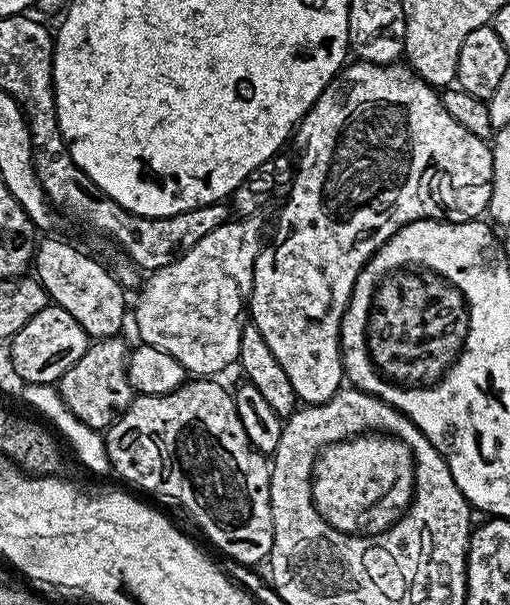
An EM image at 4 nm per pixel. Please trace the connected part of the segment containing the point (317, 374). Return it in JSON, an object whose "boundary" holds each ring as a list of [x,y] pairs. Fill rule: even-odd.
{"boundary":[[[360,59],[346,64],[341,72],[333,78],[333,82],[319,95],[319,99],[309,112],[301,118],[295,129],[295,141],[305,145],[301,149],[301,158],[297,161],[297,174],[293,177],[293,186],[289,189],[289,198],[277,217],[277,234],[273,242],[266,244],[257,257],[253,268],[253,290],[249,292],[247,313],[252,324],[263,331],[263,339],[267,339],[267,347],[279,359],[279,367],[287,371],[287,379],[291,379],[291,387],[295,387],[298,402],[305,405],[318,405],[336,395],[342,388],[345,377],[345,364],[341,361],[341,320],[349,306],[349,300],[355,287],[355,279],[361,274],[361,269],[382,249],[405,225],[412,221],[426,219],[444,219],[450,223],[478,220],[488,210],[492,195],[493,181],[493,151],[490,142],[479,139],[463,127],[449,114],[442,94],[434,86],[428,85],[423,78],[416,76],[408,64],[394,63],[380,65]]]}

